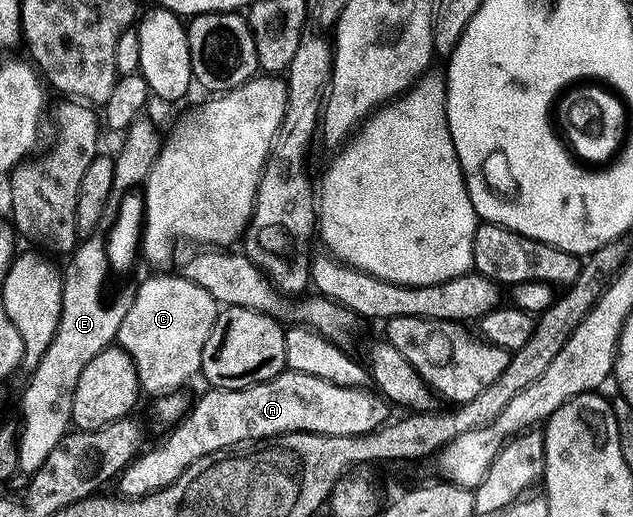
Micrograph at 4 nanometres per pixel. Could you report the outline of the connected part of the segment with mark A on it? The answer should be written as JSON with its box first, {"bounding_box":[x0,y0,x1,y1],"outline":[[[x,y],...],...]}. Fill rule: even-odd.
{"bounding_box":[119,371,390,498],"outline":[[[284,371],[279,377],[241,391],[212,389],[192,407],[185,421],[172,429],[172,434],[159,448],[146,451],[132,463],[119,480],[120,493],[128,498],[145,498],[169,487],[203,456],[232,449],[240,444],[269,441],[285,434],[327,435],[350,438],[371,434],[390,421],[390,403],[372,389],[352,390],[335,386],[305,373]]]}

